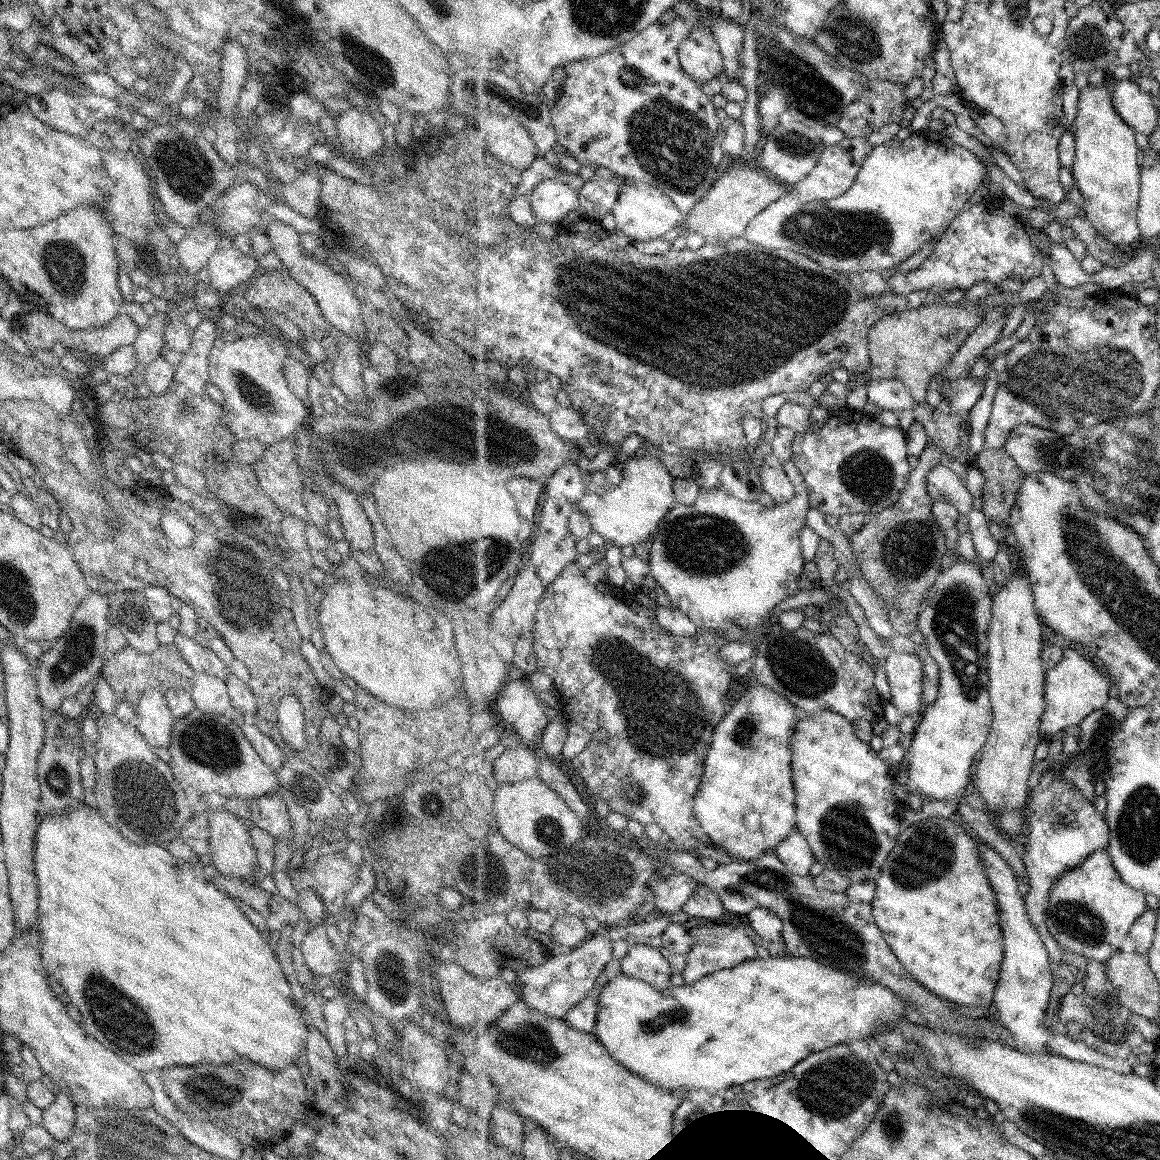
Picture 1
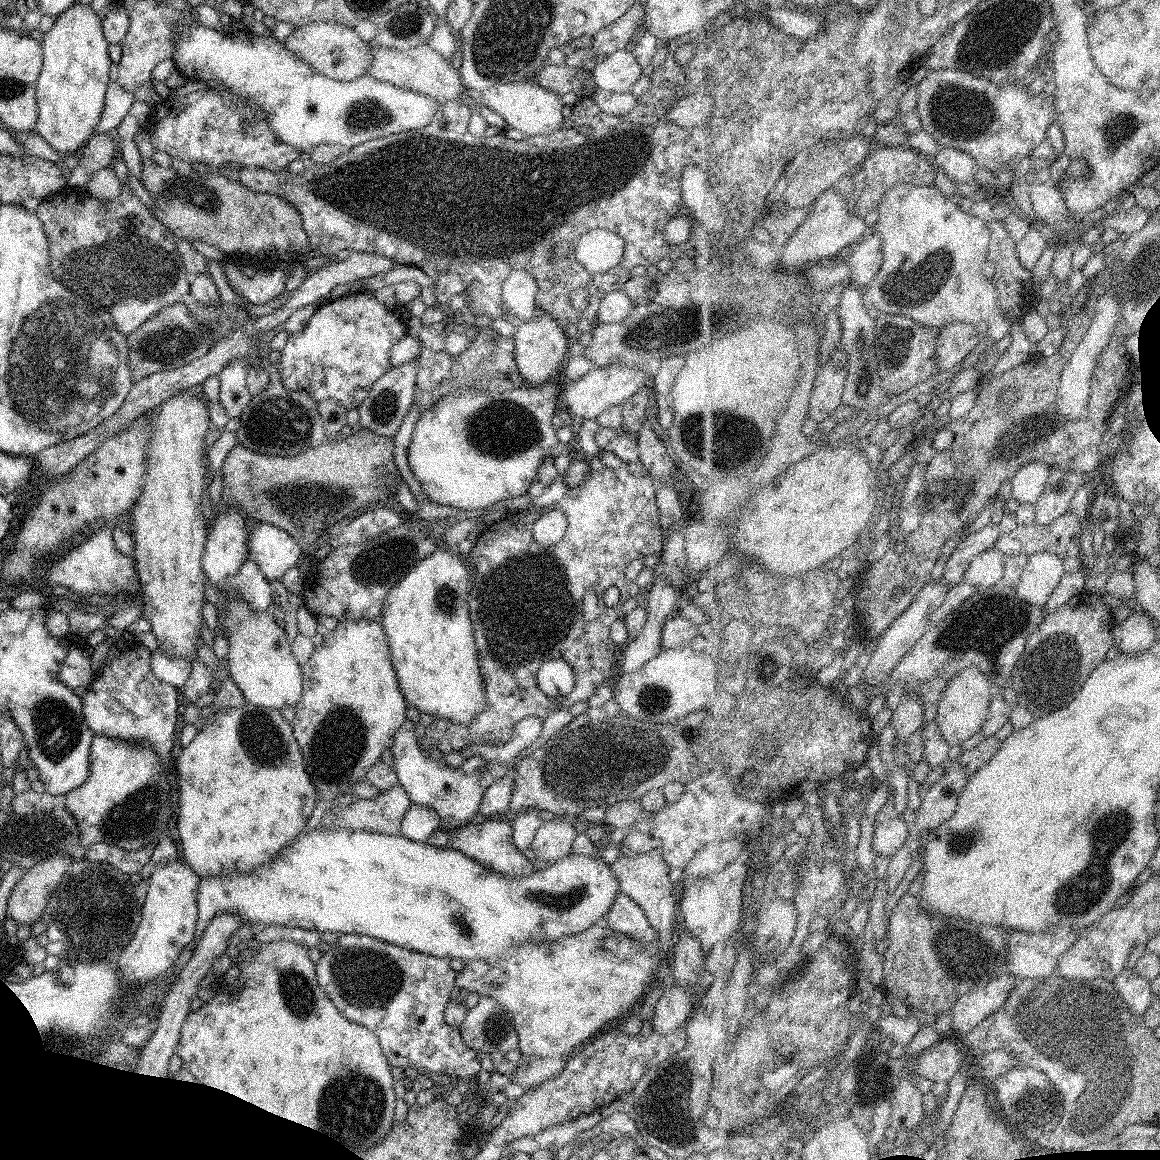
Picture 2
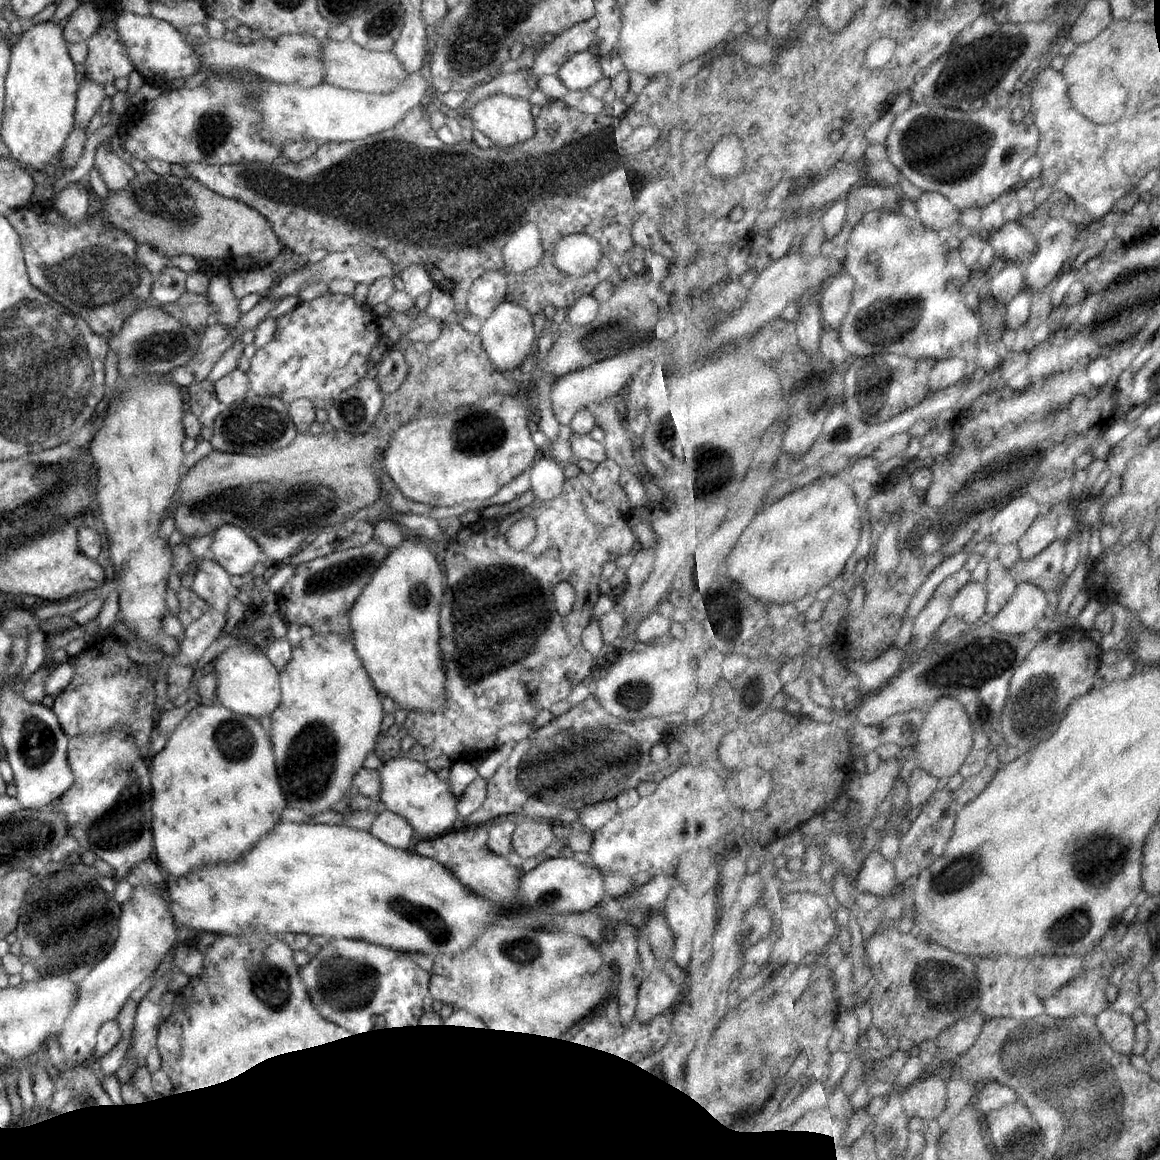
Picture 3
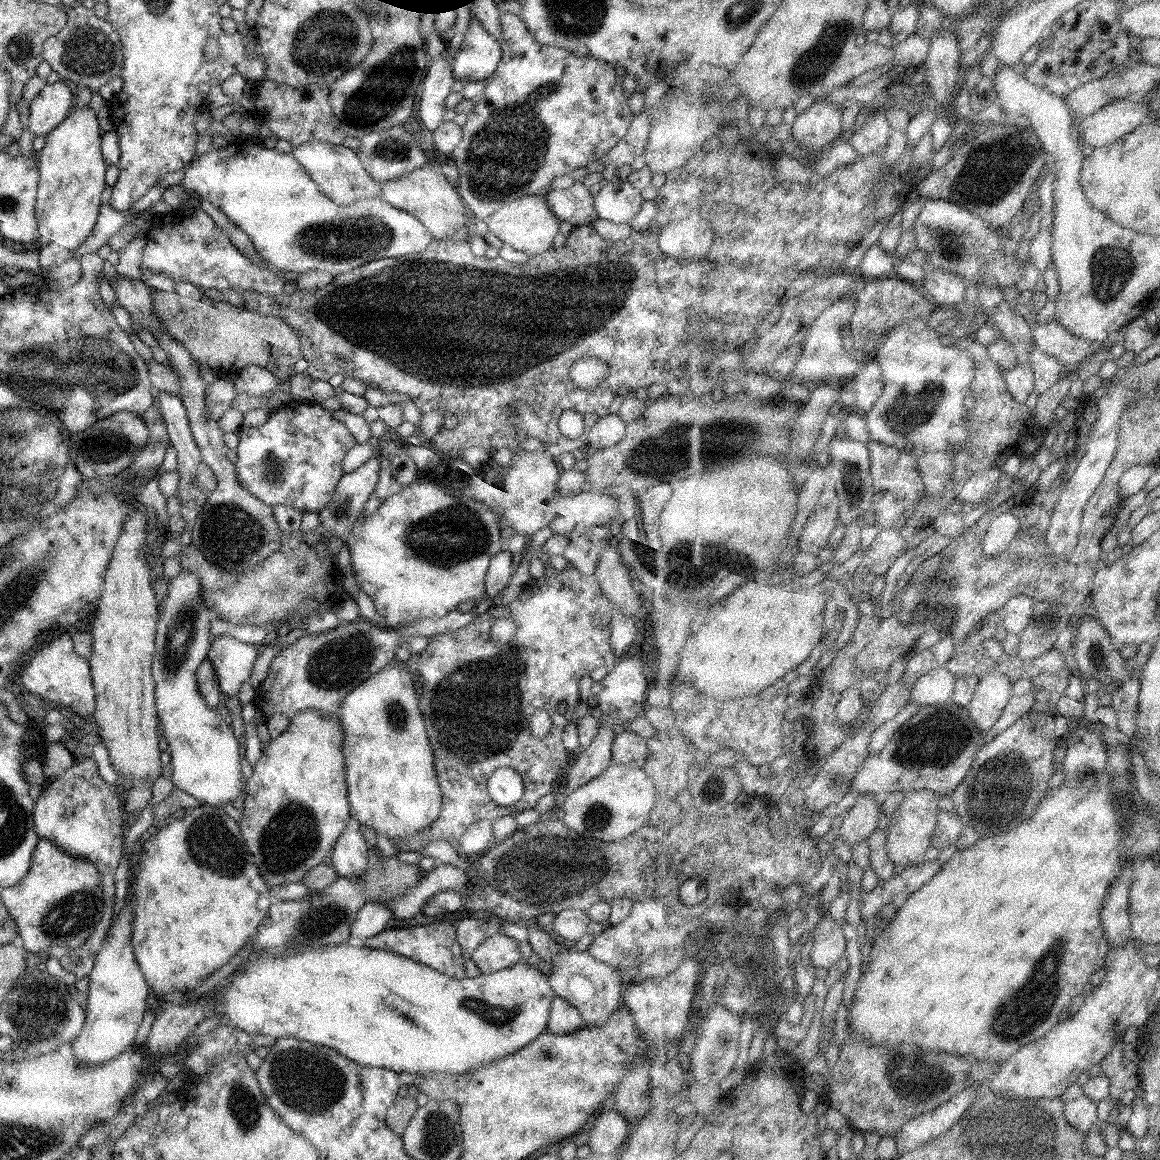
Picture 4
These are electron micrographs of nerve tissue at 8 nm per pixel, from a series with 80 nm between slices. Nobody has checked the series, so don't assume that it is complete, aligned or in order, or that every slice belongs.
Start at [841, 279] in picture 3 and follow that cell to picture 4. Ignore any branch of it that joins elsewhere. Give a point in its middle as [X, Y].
[868, 383]

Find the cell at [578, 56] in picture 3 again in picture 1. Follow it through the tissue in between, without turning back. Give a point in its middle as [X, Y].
[552, 201]

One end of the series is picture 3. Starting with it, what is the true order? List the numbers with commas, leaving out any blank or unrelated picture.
3, 2, 4, 1

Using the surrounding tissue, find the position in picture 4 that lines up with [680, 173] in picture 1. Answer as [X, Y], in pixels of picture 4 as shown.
[496, 181]

